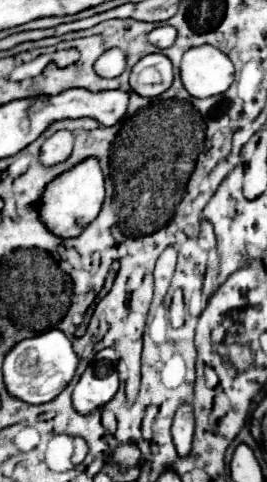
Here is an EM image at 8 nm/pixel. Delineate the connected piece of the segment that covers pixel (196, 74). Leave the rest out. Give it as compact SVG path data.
M209 44L187 50L181 60L183 86L195 98L223 94L235 80L233 72L233 62Z

